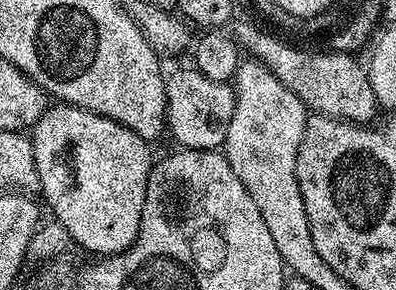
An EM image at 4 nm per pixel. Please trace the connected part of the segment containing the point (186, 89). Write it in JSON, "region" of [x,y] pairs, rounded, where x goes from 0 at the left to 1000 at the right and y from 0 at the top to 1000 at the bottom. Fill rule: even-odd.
{"region":[[[490,228],[452,234],[419,266],[422,434],[419,452],[444,483],[452,510],[561,514],[578,462],[578,421],[588,421],[593,310],[581,286],[538,283],[518,269]]]}

